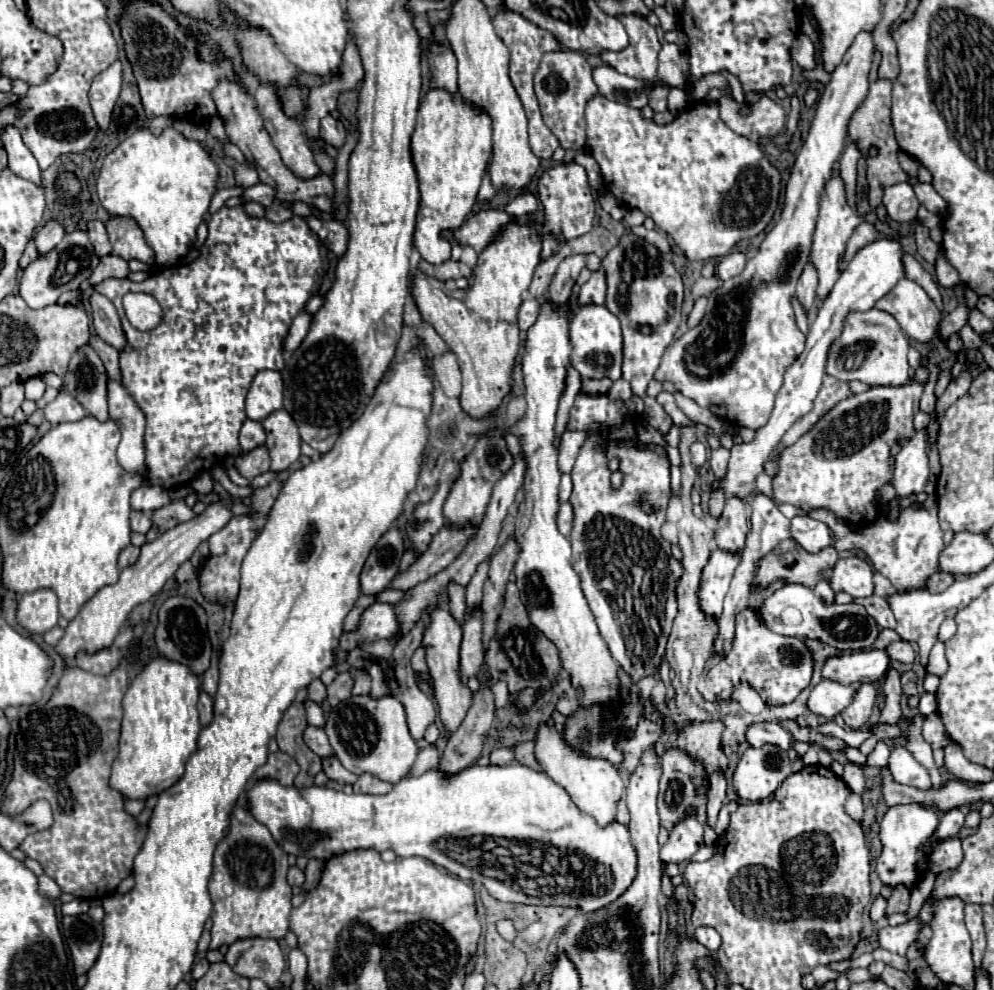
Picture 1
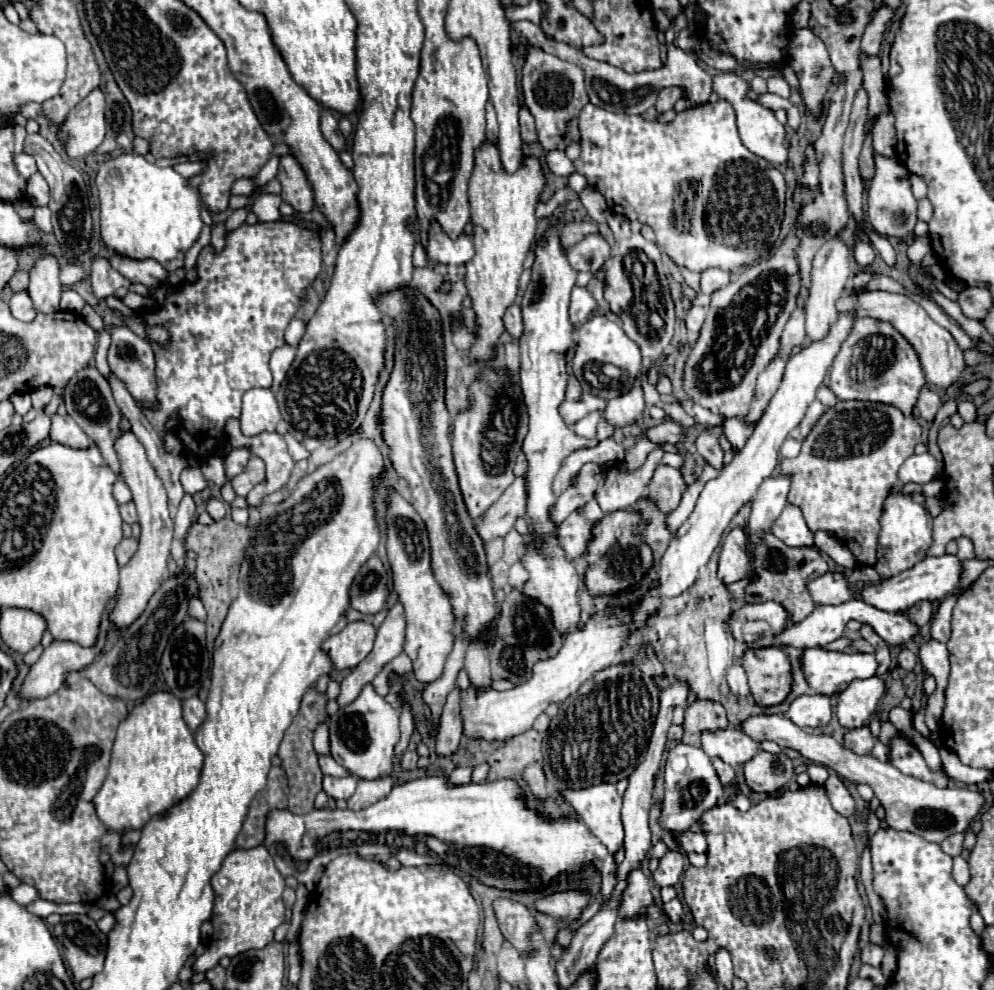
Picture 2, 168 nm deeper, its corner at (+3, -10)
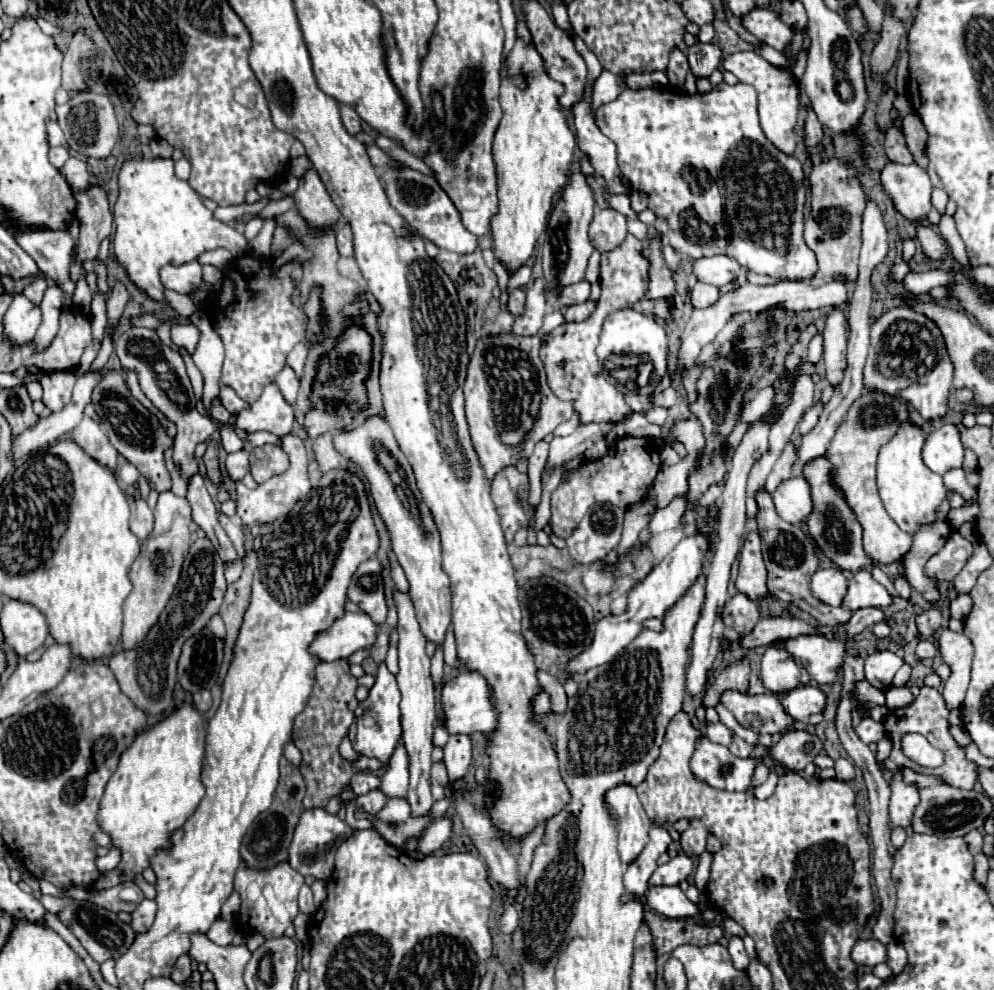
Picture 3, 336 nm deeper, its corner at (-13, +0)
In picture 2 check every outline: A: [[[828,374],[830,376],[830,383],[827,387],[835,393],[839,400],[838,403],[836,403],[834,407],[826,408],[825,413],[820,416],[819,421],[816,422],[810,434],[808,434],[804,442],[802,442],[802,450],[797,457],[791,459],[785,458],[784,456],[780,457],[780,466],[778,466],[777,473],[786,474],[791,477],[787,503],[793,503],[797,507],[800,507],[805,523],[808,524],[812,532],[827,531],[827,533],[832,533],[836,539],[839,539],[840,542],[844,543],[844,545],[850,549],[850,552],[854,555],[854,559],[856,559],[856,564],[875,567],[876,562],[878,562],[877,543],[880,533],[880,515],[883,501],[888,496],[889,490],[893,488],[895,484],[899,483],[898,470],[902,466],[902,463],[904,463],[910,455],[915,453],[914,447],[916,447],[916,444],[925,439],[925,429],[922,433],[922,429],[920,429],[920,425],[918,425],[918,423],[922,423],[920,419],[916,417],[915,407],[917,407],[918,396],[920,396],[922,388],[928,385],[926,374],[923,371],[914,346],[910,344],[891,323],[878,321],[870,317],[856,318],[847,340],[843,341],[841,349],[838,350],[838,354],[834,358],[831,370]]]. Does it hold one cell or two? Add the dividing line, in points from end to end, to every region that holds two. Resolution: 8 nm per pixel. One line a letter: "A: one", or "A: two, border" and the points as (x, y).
A: two, border (839, 401), (849, 399), (879, 401), (885, 404), (892, 404), (906, 415), (915, 415)

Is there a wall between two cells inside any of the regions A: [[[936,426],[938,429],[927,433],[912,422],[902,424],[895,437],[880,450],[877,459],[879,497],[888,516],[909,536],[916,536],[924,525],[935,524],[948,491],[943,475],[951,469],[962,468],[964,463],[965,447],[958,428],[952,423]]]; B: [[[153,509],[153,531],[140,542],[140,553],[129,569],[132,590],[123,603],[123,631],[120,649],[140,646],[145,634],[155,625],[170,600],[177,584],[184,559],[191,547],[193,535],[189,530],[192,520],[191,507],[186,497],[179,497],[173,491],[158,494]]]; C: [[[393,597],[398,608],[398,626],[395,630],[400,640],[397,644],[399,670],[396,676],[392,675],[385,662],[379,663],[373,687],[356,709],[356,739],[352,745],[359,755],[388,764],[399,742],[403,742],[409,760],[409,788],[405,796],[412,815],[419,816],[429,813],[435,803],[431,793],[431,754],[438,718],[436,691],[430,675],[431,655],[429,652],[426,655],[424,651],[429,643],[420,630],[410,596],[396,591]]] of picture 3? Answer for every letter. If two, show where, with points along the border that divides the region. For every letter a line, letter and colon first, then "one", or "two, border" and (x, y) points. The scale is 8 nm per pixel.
A: two, border (926, 432), (920, 453), (922, 461), (931, 470), (942, 476)
B: one
C: two, border (395, 676), (400, 693), (398, 708), (402, 729), (400, 738), (402, 740)

